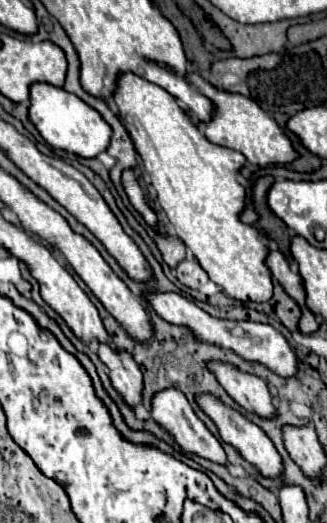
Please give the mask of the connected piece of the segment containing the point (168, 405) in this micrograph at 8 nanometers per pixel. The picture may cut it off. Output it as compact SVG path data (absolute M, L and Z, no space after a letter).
M170 388L170 390L164 390L164 392L158 392L152 400L152 418L176 440L176 444L188 452L188 454L196 454L196 456L202 456L214 464L222 464L226 466L228 464L228 458L226 458L226 452L222 448L222 444L218 442L218 438L212 436L212 432L204 426L204 422L194 414L190 402L186 400L186 396L176 390L176 388Z

